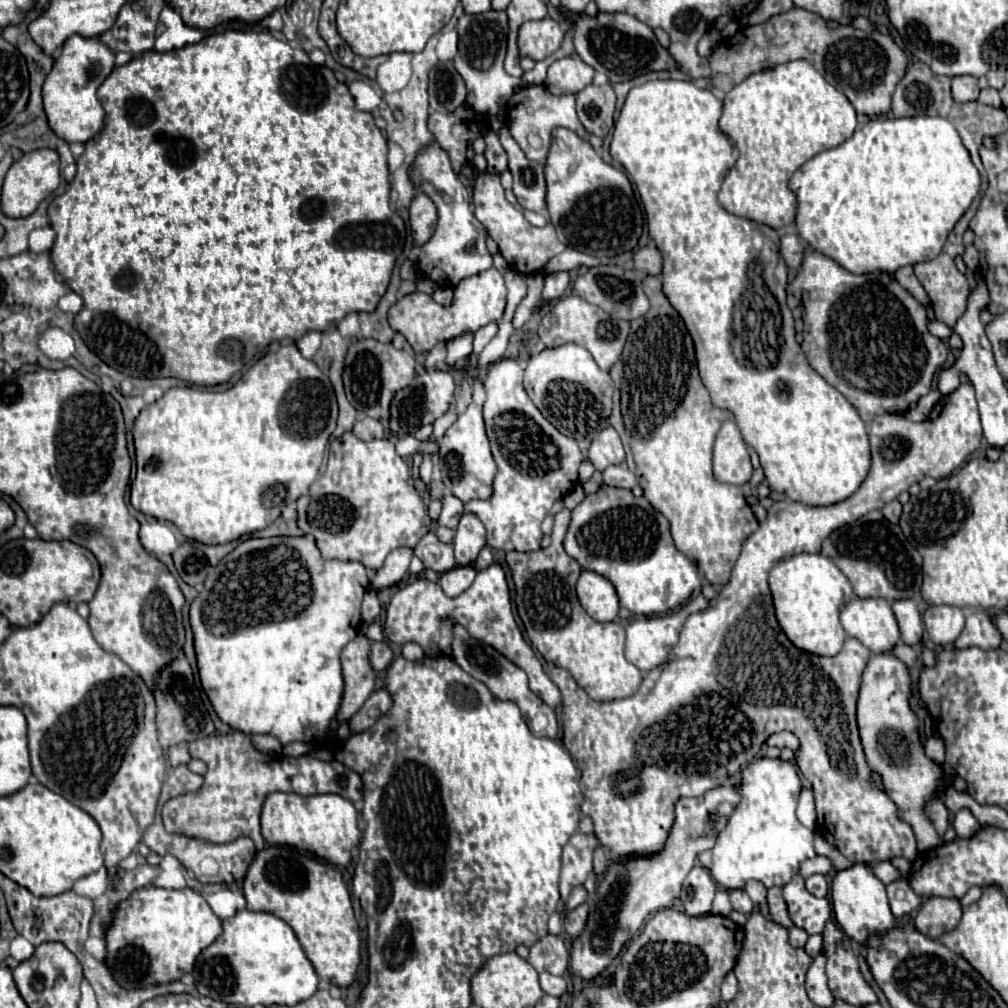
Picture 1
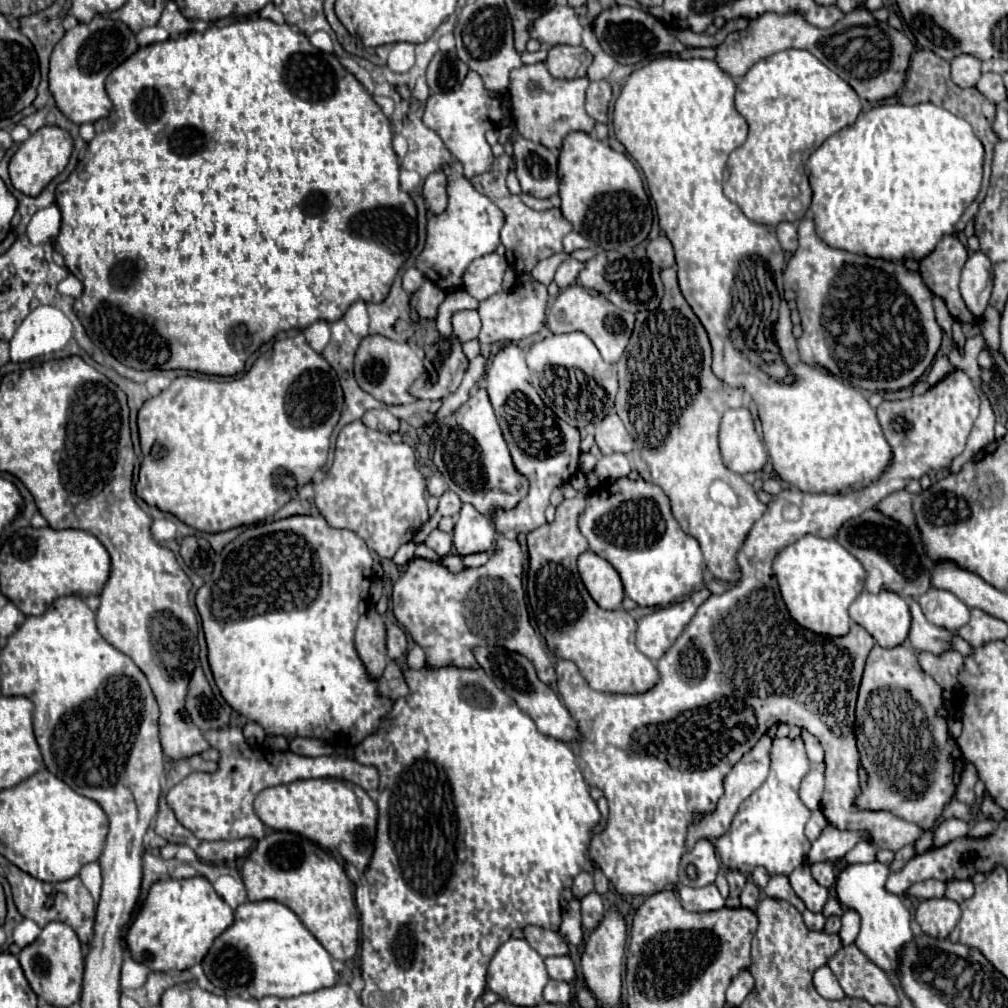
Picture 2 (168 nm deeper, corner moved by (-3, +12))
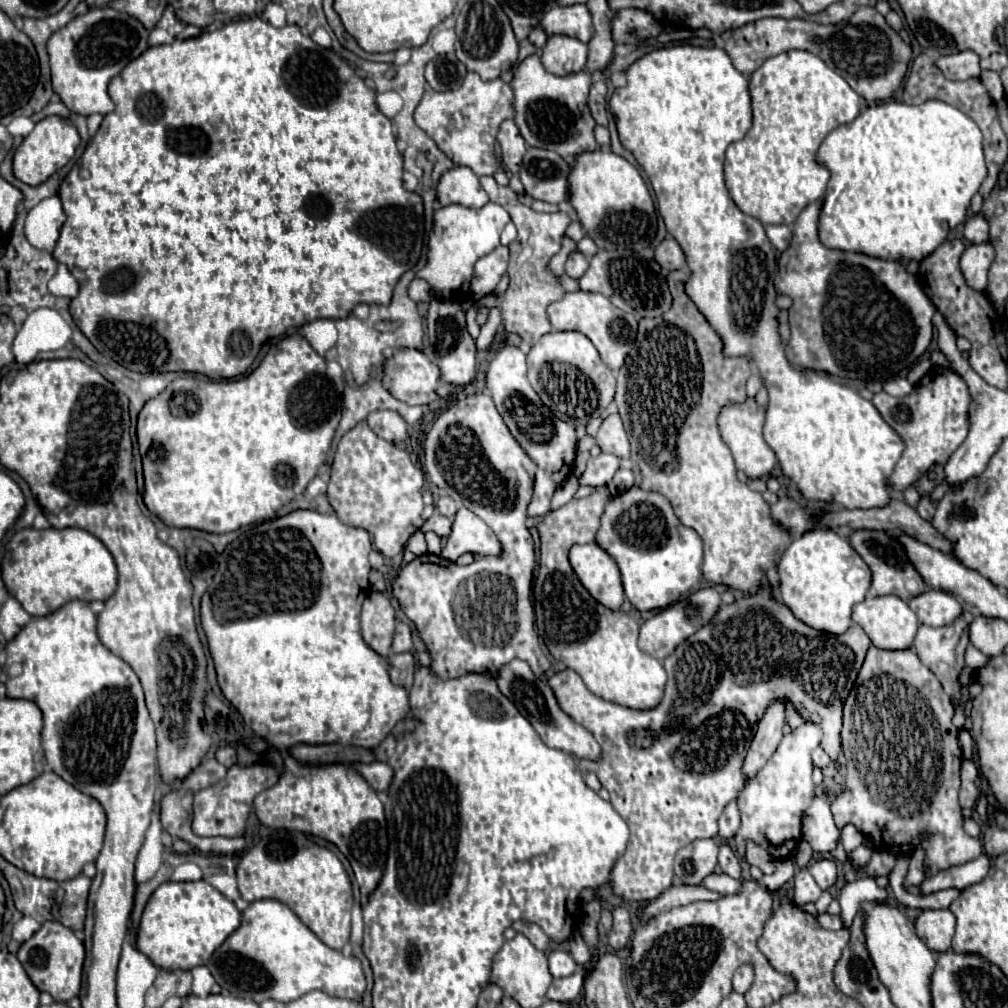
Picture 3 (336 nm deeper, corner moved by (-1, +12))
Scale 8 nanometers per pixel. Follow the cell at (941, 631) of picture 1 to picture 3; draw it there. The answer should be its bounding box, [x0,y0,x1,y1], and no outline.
[908,590,962,626]

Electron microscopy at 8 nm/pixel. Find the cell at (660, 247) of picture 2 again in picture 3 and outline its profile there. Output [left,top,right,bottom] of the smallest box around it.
[656,236,686,270]

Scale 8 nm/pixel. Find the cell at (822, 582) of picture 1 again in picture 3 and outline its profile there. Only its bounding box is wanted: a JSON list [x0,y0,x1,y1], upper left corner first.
[778,528,870,634]

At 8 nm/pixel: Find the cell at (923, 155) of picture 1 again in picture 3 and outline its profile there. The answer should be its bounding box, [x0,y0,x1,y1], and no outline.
[818,100,986,262]

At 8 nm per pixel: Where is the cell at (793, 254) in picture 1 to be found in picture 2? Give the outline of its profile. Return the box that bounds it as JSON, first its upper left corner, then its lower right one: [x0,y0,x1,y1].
[776,222,798,252]

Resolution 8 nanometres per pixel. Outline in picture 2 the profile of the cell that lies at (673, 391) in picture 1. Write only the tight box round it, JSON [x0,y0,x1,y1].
[616,268,766,582]

